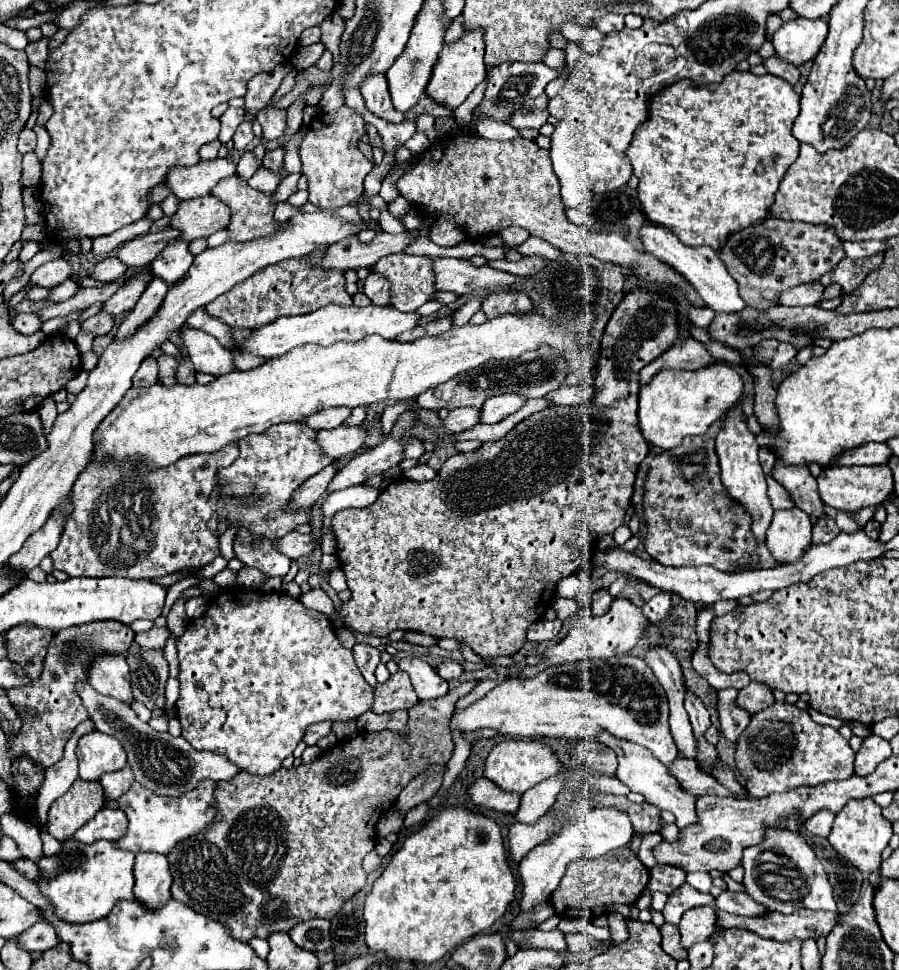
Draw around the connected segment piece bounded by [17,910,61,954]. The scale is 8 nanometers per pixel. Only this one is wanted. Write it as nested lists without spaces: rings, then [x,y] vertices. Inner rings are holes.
[[[43,910],[39,912],[39,922],[33,924],[31,928],[23,930],[21,936],[17,938],[19,948],[27,952],[45,952],[49,948],[55,948],[61,942],[61,938],[55,932],[55,926],[45,918]]]

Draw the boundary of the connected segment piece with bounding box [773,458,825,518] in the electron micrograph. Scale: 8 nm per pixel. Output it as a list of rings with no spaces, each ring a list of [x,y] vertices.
[[[777,458],[773,466],[773,478],[785,486],[789,496],[793,498],[795,506],[809,512],[809,516],[821,518],[825,516],[825,504],[821,502],[817,490],[817,478],[809,472],[805,464],[801,466],[787,466],[783,460]]]

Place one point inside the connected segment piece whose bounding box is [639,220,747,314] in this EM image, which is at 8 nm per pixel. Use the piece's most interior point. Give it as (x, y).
(703, 267)

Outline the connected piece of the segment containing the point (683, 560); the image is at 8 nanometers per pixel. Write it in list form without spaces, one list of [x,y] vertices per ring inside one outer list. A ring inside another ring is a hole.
[[[721,416],[705,434],[701,436],[687,436],[681,444],[681,448],[673,448],[673,450],[665,450],[663,454],[655,456],[651,460],[651,470],[649,470],[649,476],[647,476],[647,482],[645,482],[645,494],[643,494],[643,510],[645,510],[645,520],[647,520],[647,526],[645,526],[645,550],[663,566],[697,566],[697,564],[711,564],[723,572],[727,572],[729,564],[735,564],[737,560],[743,560],[745,556],[749,556],[749,552],[753,552],[753,536],[749,532],[749,516],[745,516],[745,510],[743,508],[737,508],[737,504],[733,504],[729,500],[729,494],[725,492],[725,488],[721,488],[721,480],[719,480],[719,460],[717,460],[717,454],[715,454],[715,436],[721,432],[721,422],[723,422],[725,416]]]

